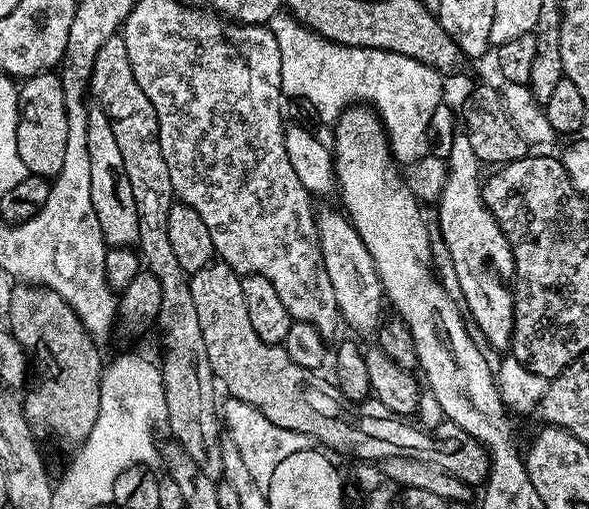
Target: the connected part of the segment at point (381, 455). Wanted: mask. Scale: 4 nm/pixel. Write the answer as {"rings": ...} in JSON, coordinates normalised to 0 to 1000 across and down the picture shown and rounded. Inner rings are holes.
{"rings":[[[375,509],[333,532],[321,556],[333,627],[340,627],[340,658],[346,658],[346,690],[353,690],[353,713],[375,762],[384,762],[392,782],[426,794],[472,839],[528,857],[542,876],[555,874],[547,876],[555,884],[581,890],[596,882],[610,908],[638,904],[647,910],[666,896],[698,898],[740,912],[774,941],[788,941],[800,957],[817,955],[832,935],[832,892],[806,859],[795,855],[795,847],[774,839],[774,831],[754,825],[733,847],[725,847],[701,825],[667,811],[638,784],[610,788],[587,806],[587,778],[565,754],[545,756],[533,743],[538,741],[535,727],[509,721],[480,676],[448,674],[448,666],[435,658],[414,597],[411,544]]]}

